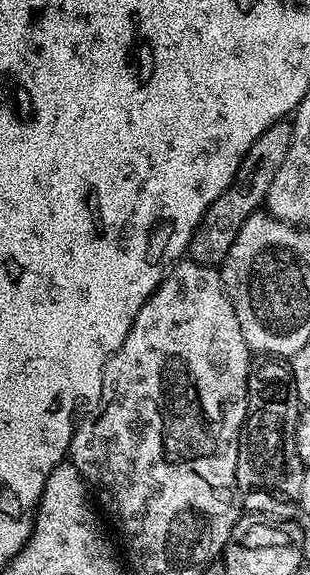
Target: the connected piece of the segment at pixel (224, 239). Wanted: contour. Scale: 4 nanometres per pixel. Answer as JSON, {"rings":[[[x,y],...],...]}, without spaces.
{"rings":[[[285,119],[275,121],[246,151],[242,163],[236,172],[232,185],[206,211],[206,215],[198,223],[194,235],[188,244],[187,256],[200,265],[219,266],[230,251],[234,239],[238,239],[238,231],[242,231],[242,223],[251,213],[257,212],[267,202],[270,183],[274,183],[274,175],[278,175],[278,167],[282,167],[282,159],[286,159],[286,151],[292,138],[292,122]]]}

